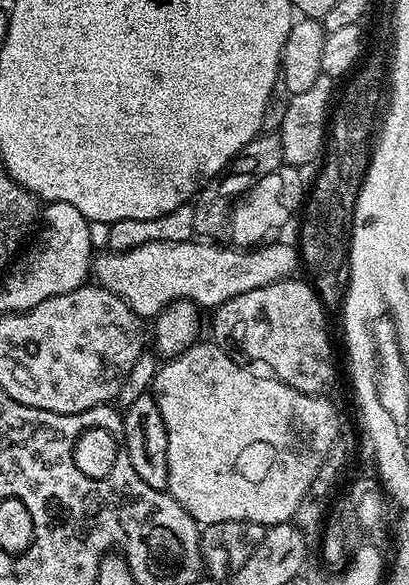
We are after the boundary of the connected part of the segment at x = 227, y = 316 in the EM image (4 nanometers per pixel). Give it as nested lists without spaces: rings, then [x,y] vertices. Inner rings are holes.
[[[295,276],[285,278],[281,282],[265,284],[265,288],[253,288],[253,292],[241,292],[241,296],[233,296],[233,300],[225,300],[225,304],[221,304],[214,311],[215,323],[211,326],[212,332],[215,333],[213,341],[215,345],[224,348],[230,347],[232,342],[245,357],[252,358],[255,362],[264,362],[268,366],[266,369],[274,377],[294,390],[322,395],[326,391],[323,389],[330,384],[331,377],[335,374],[331,338],[327,335],[327,314],[311,282],[298,282],[297,279]]]

